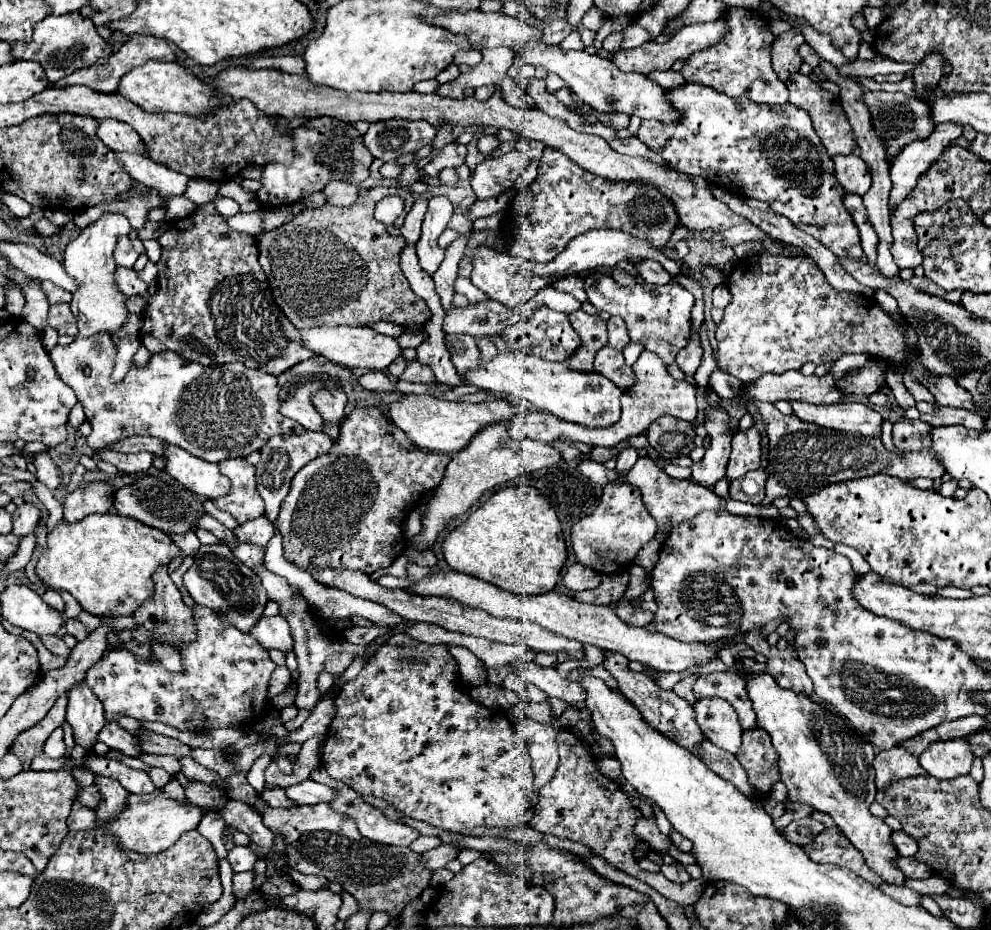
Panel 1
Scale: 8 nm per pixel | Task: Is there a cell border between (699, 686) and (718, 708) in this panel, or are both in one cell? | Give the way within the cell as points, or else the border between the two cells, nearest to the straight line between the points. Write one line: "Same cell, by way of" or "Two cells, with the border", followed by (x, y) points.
Two cells, with the border (697, 700), (702, 699), (702, 697), (717, 697), (725, 699), (736, 710), (741, 728), (743, 730)

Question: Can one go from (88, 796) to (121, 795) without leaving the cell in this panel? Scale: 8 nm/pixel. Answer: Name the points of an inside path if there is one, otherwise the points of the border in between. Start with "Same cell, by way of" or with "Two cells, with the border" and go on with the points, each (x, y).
Two cells, with the border (95, 784), (97, 785), (97, 788), (100, 790), (101, 795), (100, 804), (96, 807), (95, 810)

